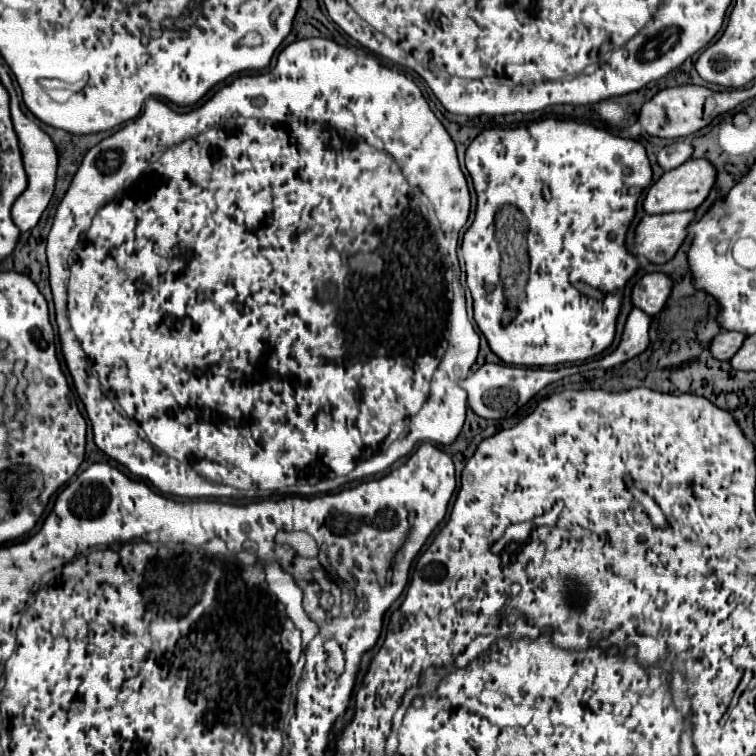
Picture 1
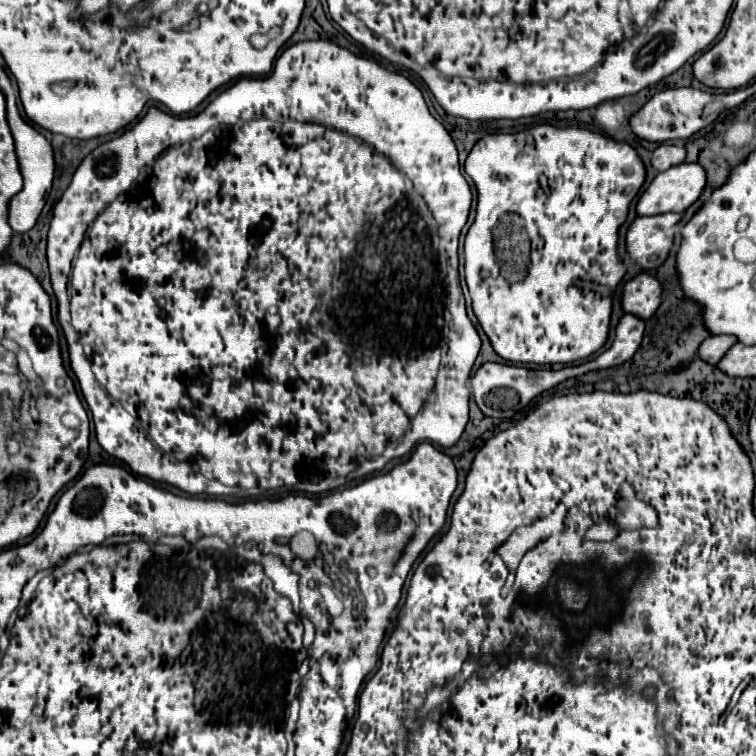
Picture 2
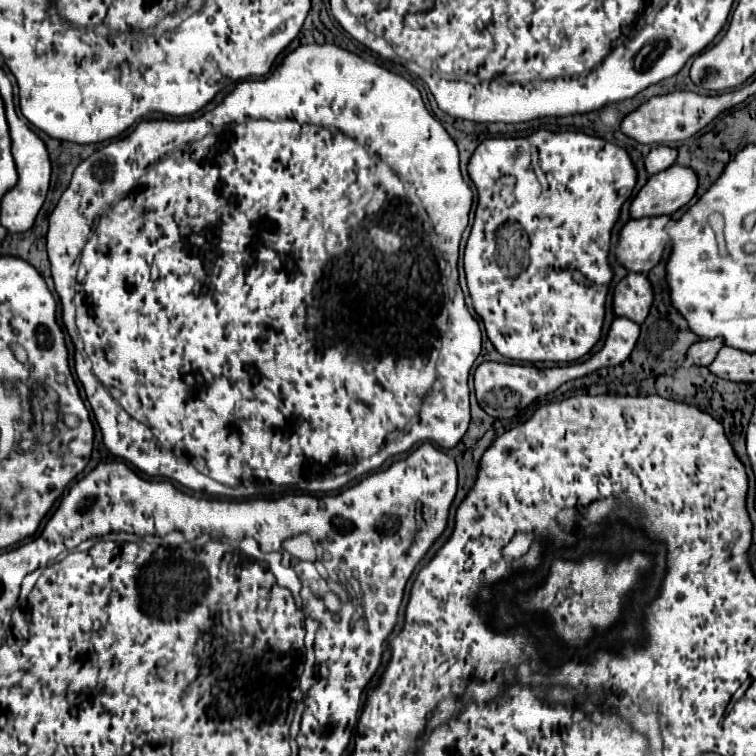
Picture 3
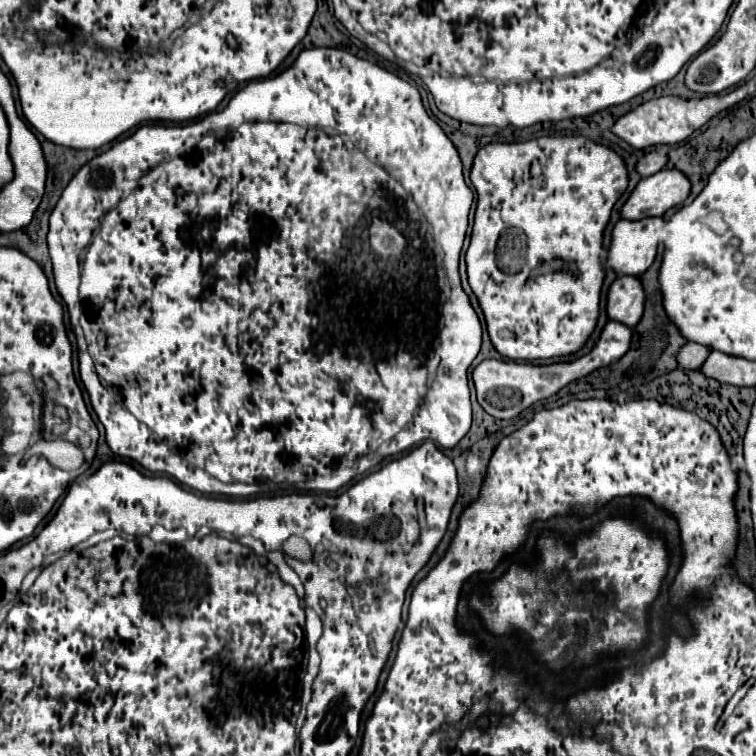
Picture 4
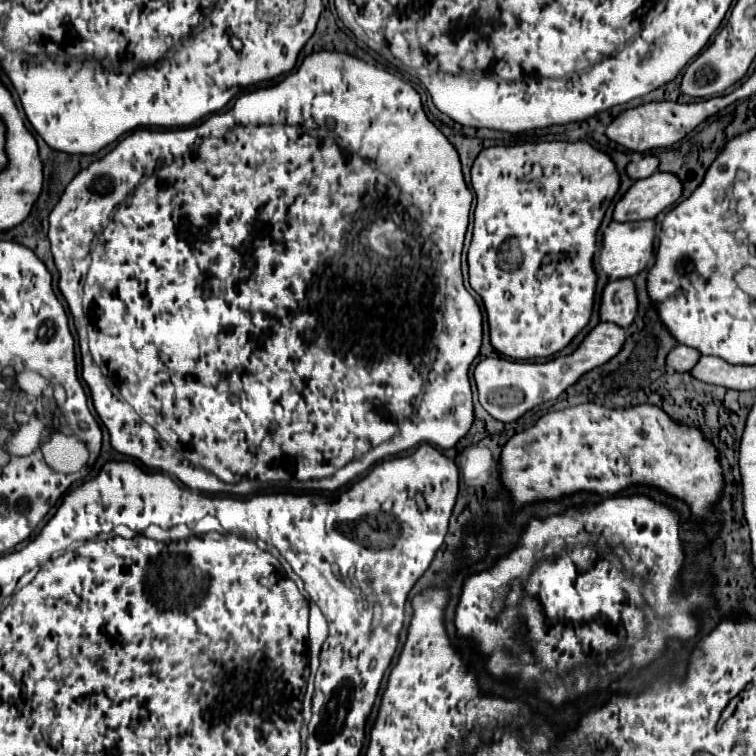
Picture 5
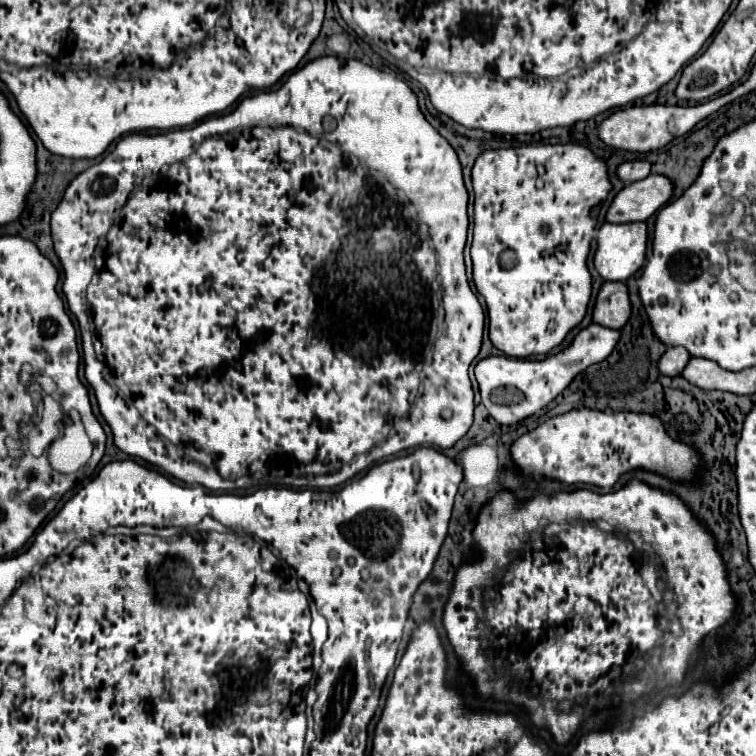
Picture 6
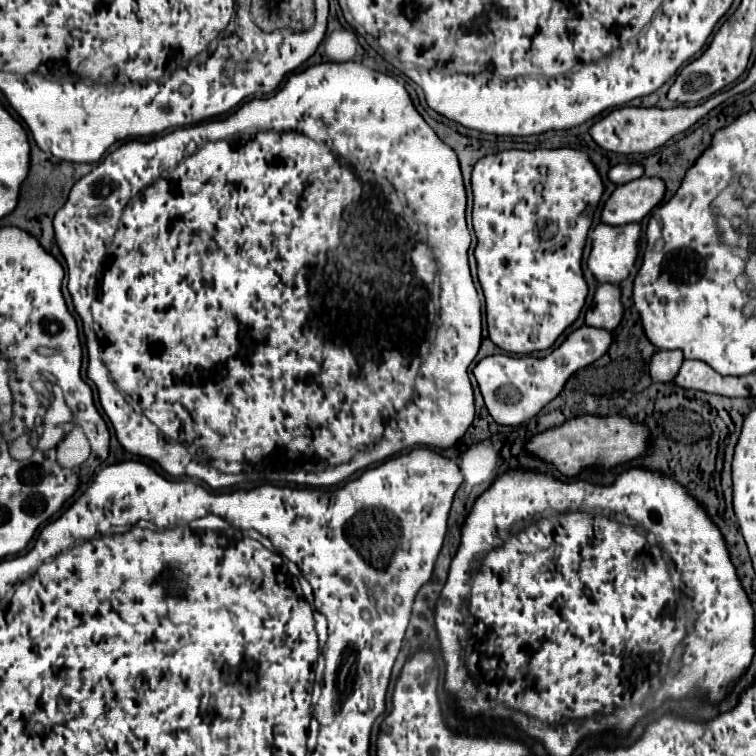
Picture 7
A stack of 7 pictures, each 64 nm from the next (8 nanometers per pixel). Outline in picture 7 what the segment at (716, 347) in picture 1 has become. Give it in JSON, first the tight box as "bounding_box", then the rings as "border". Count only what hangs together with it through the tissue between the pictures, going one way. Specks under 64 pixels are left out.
{"bounding_box":[650,350,684,382],"border":[[[660,350],[656,358],[652,358],[650,362],[652,378],[670,382],[678,374],[682,362],[684,362],[684,354],[680,354],[680,350]]]}

